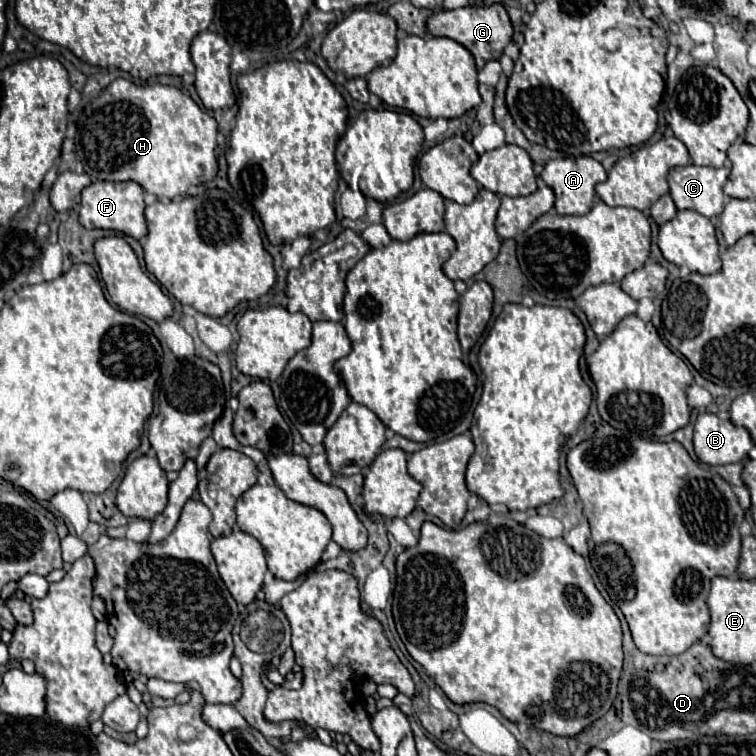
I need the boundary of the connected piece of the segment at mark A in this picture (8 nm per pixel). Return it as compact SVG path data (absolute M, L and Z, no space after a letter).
M579 156L579 158L559 158L559 160L549 160L541 172L541 180L551 186L551 190L555 192L557 200L555 200L555 210L557 214L573 214L573 216L581 216L587 214L587 210L591 210L593 206L593 198L595 198L595 184L605 182L607 180L607 172L603 170L603 166L593 160L591 156Z

